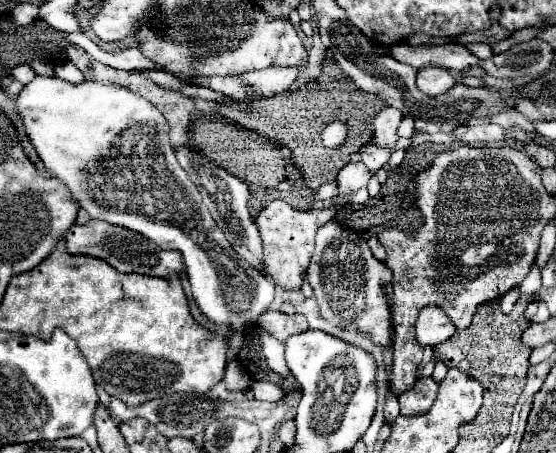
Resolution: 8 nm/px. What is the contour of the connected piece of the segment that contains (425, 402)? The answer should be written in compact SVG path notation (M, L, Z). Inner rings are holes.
M430 377L418 379L408 391L398 395L400 401L400 415L422 415L430 409L432 401L436 399L438 383Z

